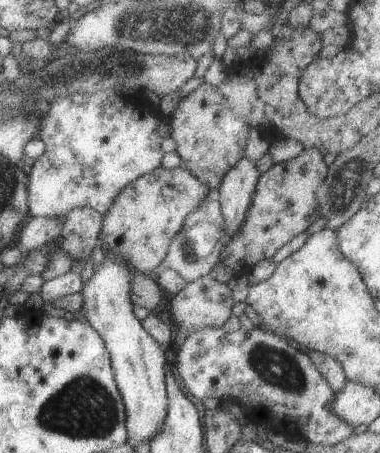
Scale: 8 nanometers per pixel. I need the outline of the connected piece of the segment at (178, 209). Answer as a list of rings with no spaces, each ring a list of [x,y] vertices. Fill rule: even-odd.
[[[183,166],[175,169],[159,167],[136,178],[117,194],[113,206],[103,216],[99,234],[103,253],[115,258],[119,256],[129,262],[133,272],[147,275],[163,262],[169,244],[181,230],[185,218],[201,206],[207,194],[212,194],[209,186]]]

